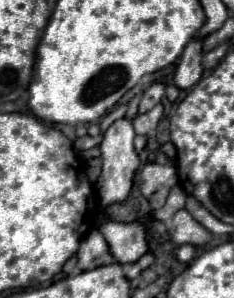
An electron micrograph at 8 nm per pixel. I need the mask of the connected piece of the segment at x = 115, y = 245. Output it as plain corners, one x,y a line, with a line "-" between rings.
110,220
98,226
98,230
104,234
114,258
122,264
136,262
144,252
148,252
146,222
134,220
124,224
124,222

